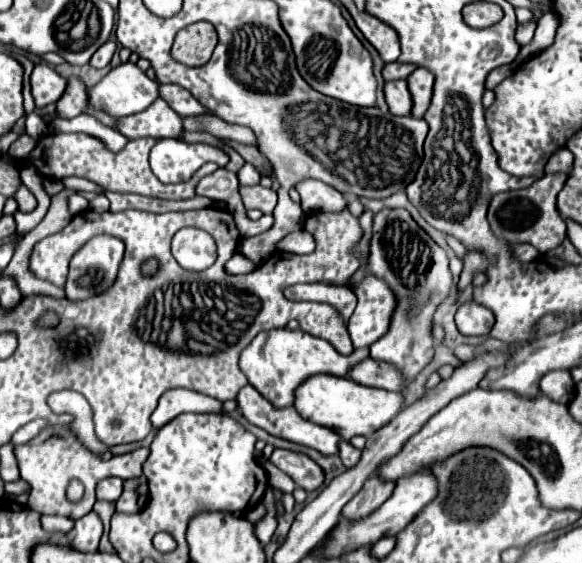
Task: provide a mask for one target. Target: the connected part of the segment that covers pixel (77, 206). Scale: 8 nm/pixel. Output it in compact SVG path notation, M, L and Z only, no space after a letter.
M72 194L70 200L68 200L68 206L70 206L72 214L80 214L80 212L84 212L88 208L88 200L84 196L80 196L80 194Z

